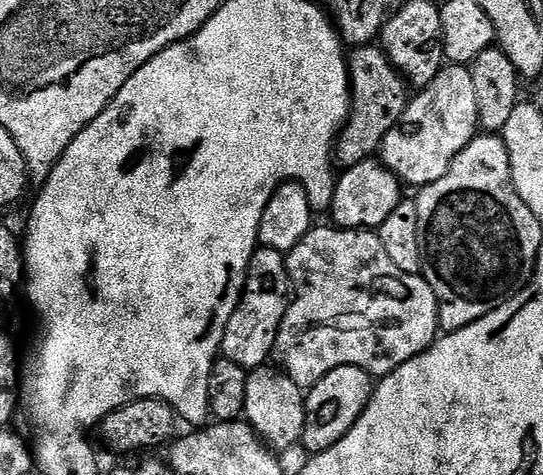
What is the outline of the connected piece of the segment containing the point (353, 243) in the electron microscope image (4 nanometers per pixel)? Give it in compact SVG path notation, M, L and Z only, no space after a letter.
M337 226L330 228L311 227L310 233L304 237L299 244L286 256L286 269L290 275L292 285L292 296L289 310L284 314L284 322L278 331L278 337L274 343L273 359L277 361L283 372L290 376L292 382L296 383L303 390L309 390L322 381L322 379L332 370L340 366L356 366L369 372L371 377L381 378L404 366L412 358L416 358L421 352L425 352L440 335L438 326L438 299L432 290L426 277L421 274L404 274L404 270L399 270L397 266L392 266L392 258L388 258L388 253L384 250L384 242L380 242L377 231L359 230L347 228L345 230Z

